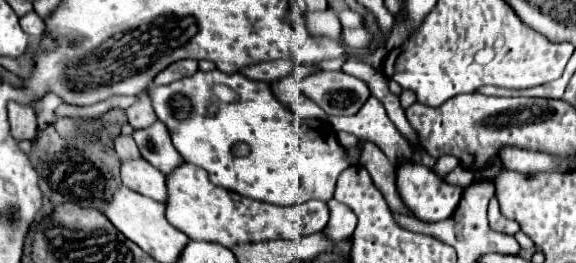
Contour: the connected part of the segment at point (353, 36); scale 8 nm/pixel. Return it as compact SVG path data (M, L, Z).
M358 28L358 30L342 30L342 40L348 48L368 48L370 42L374 40L374 36L366 30L366 28Z

